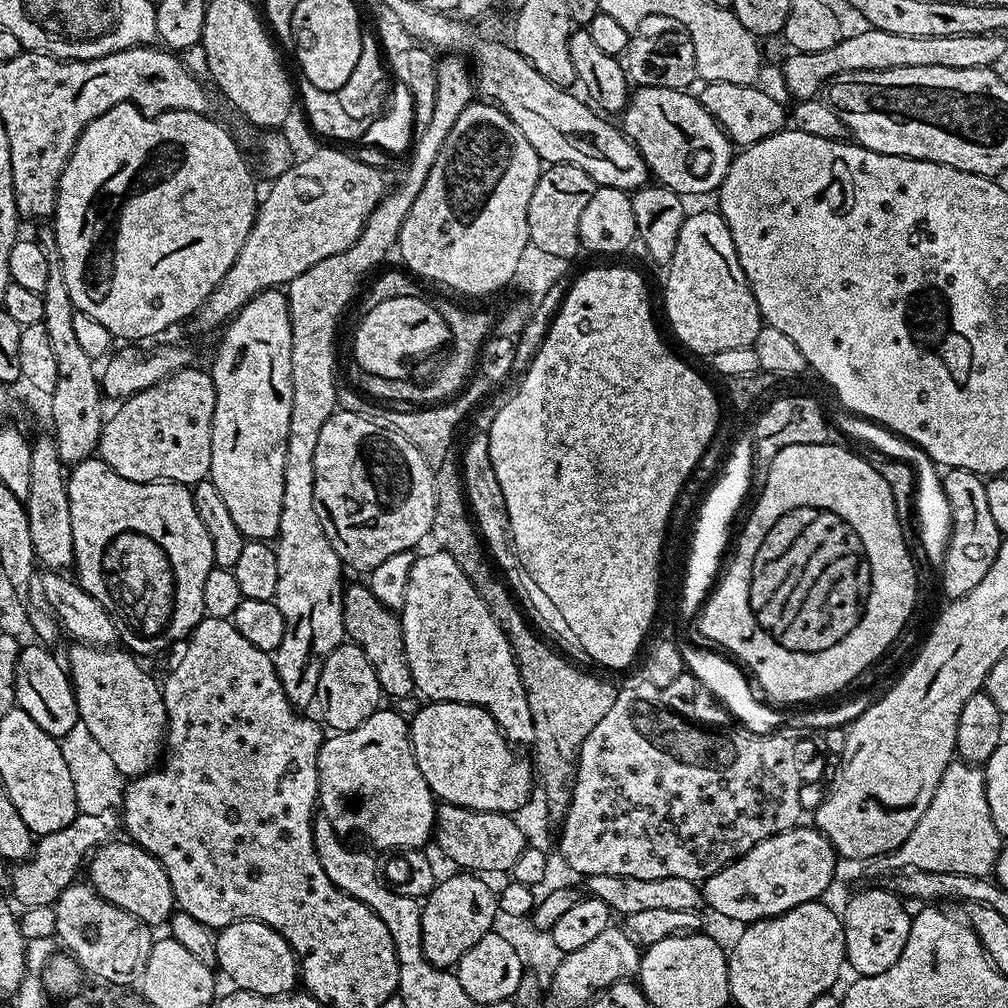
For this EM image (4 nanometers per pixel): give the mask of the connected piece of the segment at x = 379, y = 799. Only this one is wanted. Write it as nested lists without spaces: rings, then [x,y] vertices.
[[[378,710],[374,714],[370,714],[370,718],[366,718],[366,722],[362,722],[354,730],[350,730],[349,732],[336,732],[325,739],[318,754],[318,778],[320,779],[318,808],[324,817],[334,826],[336,832],[341,834],[357,832],[358,835],[365,836],[365,838],[373,844],[373,846],[371,845],[373,849],[400,848],[399,850],[420,850],[425,847],[424,843],[426,843],[428,839],[429,841],[433,839],[438,801],[436,797],[432,795],[426,778],[422,778],[422,770],[418,770],[418,762],[414,758],[414,750],[412,749],[412,734],[409,721],[407,719],[403,720],[396,712],[384,711],[385,710]]]

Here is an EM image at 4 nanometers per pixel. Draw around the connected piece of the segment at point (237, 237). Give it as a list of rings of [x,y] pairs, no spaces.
[[[129,102],[119,104],[106,114],[94,118],[82,130],[66,166],[62,170],[60,185],[56,191],[56,211],[54,227],[56,229],[56,245],[60,251],[60,267],[64,269],[64,281],[70,290],[72,305],[78,312],[90,314],[97,322],[102,322],[106,330],[114,338],[120,336],[124,342],[144,342],[147,336],[167,333],[171,324],[180,324],[196,315],[196,311],[210,298],[214,286],[226,278],[226,270],[234,266],[234,258],[238,258],[238,250],[242,250],[242,242],[250,234],[254,226],[258,207],[258,192],[252,181],[252,172],[236,145],[236,140],[220,124],[211,120],[211,115],[203,112],[190,112],[187,108],[174,108],[170,112],[160,112],[150,116],[140,111],[135,104]]]

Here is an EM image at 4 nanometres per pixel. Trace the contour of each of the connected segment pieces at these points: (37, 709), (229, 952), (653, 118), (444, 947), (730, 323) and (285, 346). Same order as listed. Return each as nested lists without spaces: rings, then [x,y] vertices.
[[[36,642],[23,645],[15,666],[15,696],[20,707],[51,736],[61,738],[79,721],[76,696],[67,669],[56,660],[45,645]]]
[[[235,920],[216,932],[216,968],[225,972],[242,992],[286,996],[298,984],[298,957],[291,946],[260,920]]]
[[[658,86],[636,88],[629,95],[622,119],[624,135],[641,152],[649,173],[665,188],[680,194],[702,194],[719,189],[732,165],[734,145],[691,91]]]
[[[460,870],[457,876],[448,876],[439,881],[432,893],[423,897],[420,910],[420,929],[422,930],[423,959],[429,960],[435,968],[451,969],[460,963],[460,959],[474,946],[474,942],[481,940],[484,935],[493,931],[495,920],[498,920],[498,896],[487,884],[485,877],[473,874],[471,871]]]
[[[719,211],[685,216],[674,258],[666,265],[664,312],[672,332],[704,358],[718,350],[753,346],[762,327],[760,307],[734,250],[734,238]]]
[[[280,290],[259,292],[228,321],[223,332],[210,365],[216,401],[208,475],[244,537],[268,542],[277,535],[278,514],[282,514],[282,470],[292,417],[292,323],[287,295]]]

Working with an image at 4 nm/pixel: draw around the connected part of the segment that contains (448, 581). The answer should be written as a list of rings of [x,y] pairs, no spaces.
[[[435,551],[425,556],[417,555],[406,586],[406,602],[398,613],[406,646],[406,662],[410,662],[410,674],[416,683],[415,691],[428,696],[424,698],[432,702],[449,700],[485,708],[513,745],[531,745],[534,741],[534,722],[530,718],[530,702],[526,702],[526,690],[520,677],[520,665],[512,653],[512,643],[500,629],[499,622],[492,617],[492,612],[462,566],[454,562],[449,552]]]

